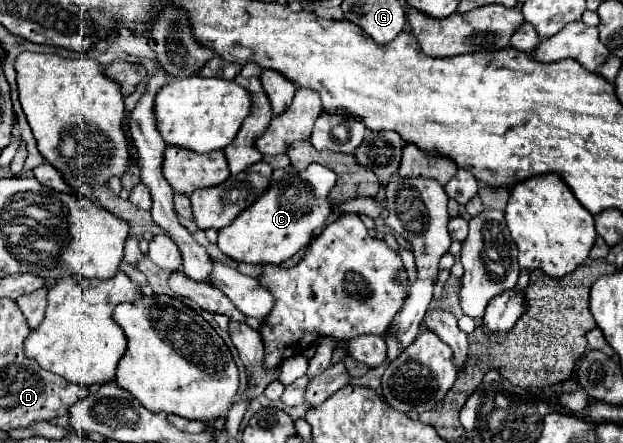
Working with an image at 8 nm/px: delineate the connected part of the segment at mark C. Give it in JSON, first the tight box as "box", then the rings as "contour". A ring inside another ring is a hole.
{"box":[218,163,336,265],"contour":[[[312,163],[302,173],[284,173],[282,179],[276,179],[282,171],[274,173],[274,181],[266,195],[262,195],[252,207],[242,211],[232,225],[218,231],[218,247],[224,255],[238,263],[256,263],[256,265],[280,265],[298,253],[304,245],[310,243],[312,231],[322,227],[328,213],[328,193],[336,183],[334,171],[324,165]],[[286,189],[296,191],[302,199],[286,199]]]}

